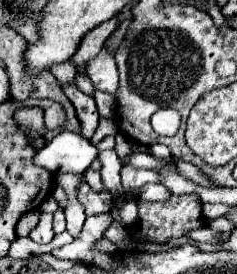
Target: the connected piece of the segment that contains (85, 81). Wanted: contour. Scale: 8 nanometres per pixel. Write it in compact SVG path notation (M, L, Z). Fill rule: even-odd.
M111 18L107 22L103 22L101 26L93 28L81 42L77 54L71 58L71 64L75 66L77 70L77 76L75 76L75 86L81 88L85 94L93 96L95 94L95 86L89 82L89 76L87 76L87 64L89 60L93 60L101 50L103 50L103 44L105 40L111 36L111 32L115 30L117 26L117 18Z

